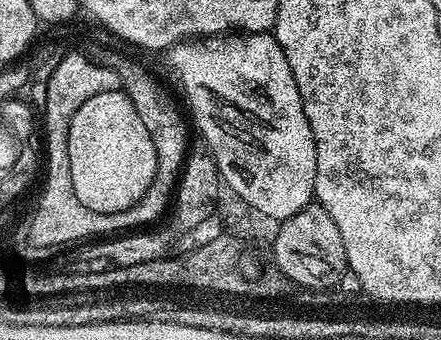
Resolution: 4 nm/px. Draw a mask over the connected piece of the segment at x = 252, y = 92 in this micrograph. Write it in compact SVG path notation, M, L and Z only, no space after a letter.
M246 32L194 38L174 44L167 56L193 111L192 123L197 123L228 191L279 221L314 203L315 138L277 37Z

